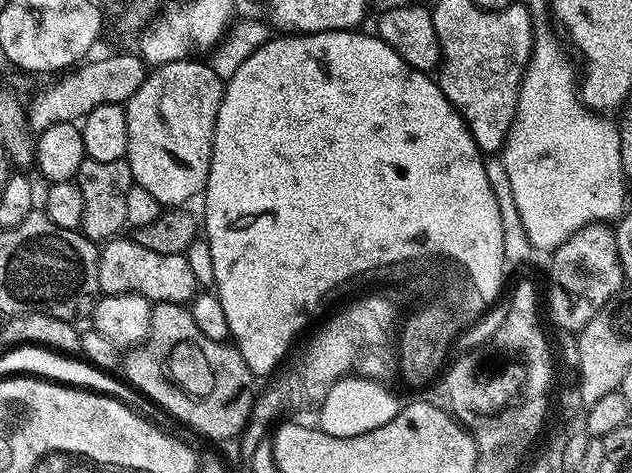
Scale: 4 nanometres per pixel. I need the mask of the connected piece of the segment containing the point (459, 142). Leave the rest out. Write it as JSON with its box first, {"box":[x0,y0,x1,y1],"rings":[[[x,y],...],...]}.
{"box":[204,29,508,377],"rings":[[[358,29],[348,31],[311,31],[309,33],[282,33],[275,39],[270,37],[262,47],[256,49],[238,69],[231,79],[225,80],[222,93],[222,104],[220,113],[216,117],[216,129],[214,130],[214,144],[212,145],[212,157],[210,158],[210,172],[206,182],[204,200],[206,199],[206,223],[204,219],[204,237],[212,249],[212,269],[214,270],[214,287],[220,305],[224,305],[224,313],[228,316],[228,329],[233,346],[237,347],[240,357],[244,357],[244,365],[255,377],[270,377],[279,370],[282,358],[286,355],[286,350],[290,347],[290,342],[303,334],[302,311],[314,303],[314,295],[318,291],[326,291],[334,279],[342,279],[342,275],[350,275],[350,271],[362,271],[366,267],[374,267],[374,263],[387,263],[389,259],[402,259],[402,255],[418,255],[418,251],[450,251],[450,255],[458,255],[462,263],[470,263],[470,271],[474,271],[474,279],[478,279],[478,287],[486,287],[486,295],[503,294],[502,278],[506,275],[508,264],[504,257],[504,229],[500,225],[500,205],[496,205],[496,193],[492,193],[492,185],[488,185],[488,173],[486,172],[486,159],[483,152],[478,150],[476,141],[472,133],[466,127],[465,121],[460,117],[460,113],[444,97],[444,93],[438,87],[437,82],[427,72],[417,71],[412,65],[408,65],[402,58],[388,46],[383,39],[379,39],[377,34],[361,35],[363,32]]]}

